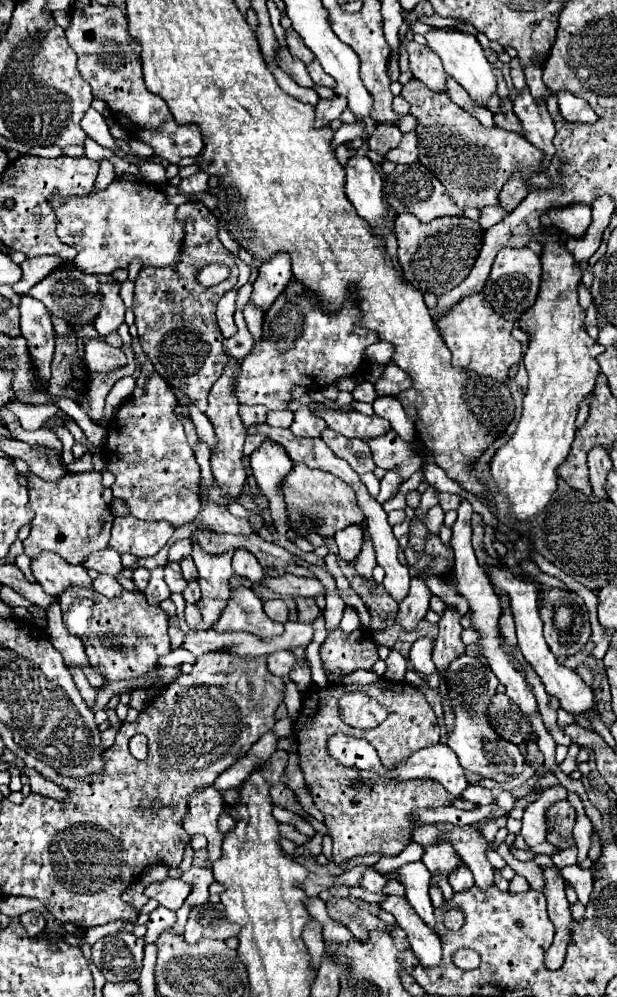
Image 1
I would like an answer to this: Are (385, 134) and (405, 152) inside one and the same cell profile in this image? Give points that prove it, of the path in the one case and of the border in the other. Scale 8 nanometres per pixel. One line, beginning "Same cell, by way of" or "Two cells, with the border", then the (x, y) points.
Two cells, with the border (385, 158), (386, 155), (390, 151), (392, 151), (392, 149), (398, 147), (400, 141), (402, 140), (403, 134)

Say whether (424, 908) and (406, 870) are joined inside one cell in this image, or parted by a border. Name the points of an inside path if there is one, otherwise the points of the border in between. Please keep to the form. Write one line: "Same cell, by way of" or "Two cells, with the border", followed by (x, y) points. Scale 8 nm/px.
Same cell, by way of (420, 892)

